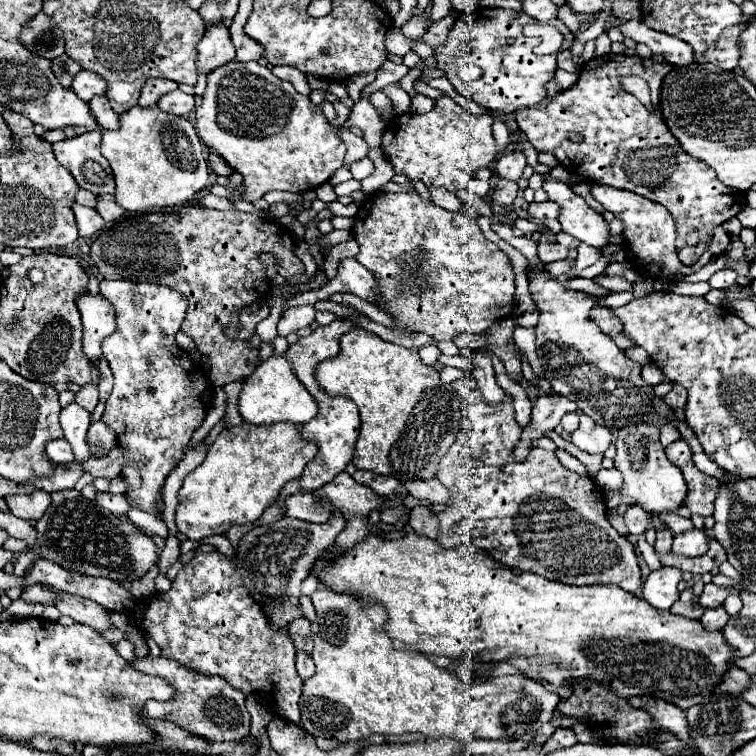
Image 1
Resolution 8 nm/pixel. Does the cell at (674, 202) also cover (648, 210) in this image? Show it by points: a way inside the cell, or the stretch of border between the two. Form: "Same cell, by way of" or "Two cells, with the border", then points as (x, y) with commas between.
Two cells, with the border (600, 185), (633, 191), (635, 194), (646, 197), (646, 199), (651, 199), (664, 205), (675, 221), (678, 242), (677, 250), (678, 257), (680, 258)

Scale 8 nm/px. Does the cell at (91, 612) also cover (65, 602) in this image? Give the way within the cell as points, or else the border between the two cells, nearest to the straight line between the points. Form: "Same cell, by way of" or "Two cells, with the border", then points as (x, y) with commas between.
Same cell, by way of (79, 610)

